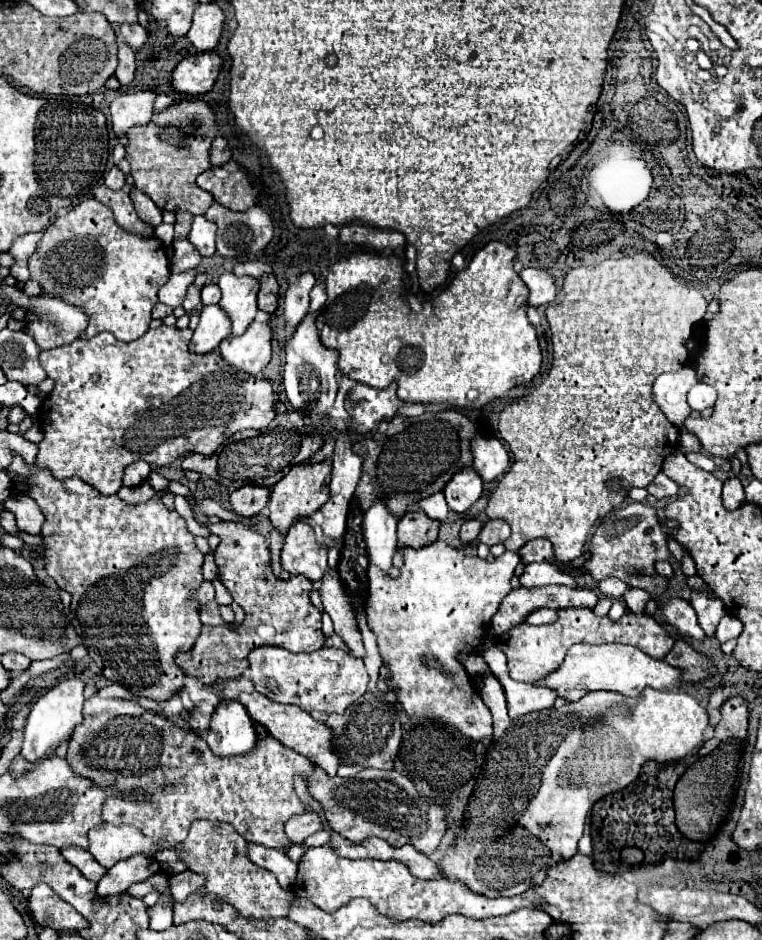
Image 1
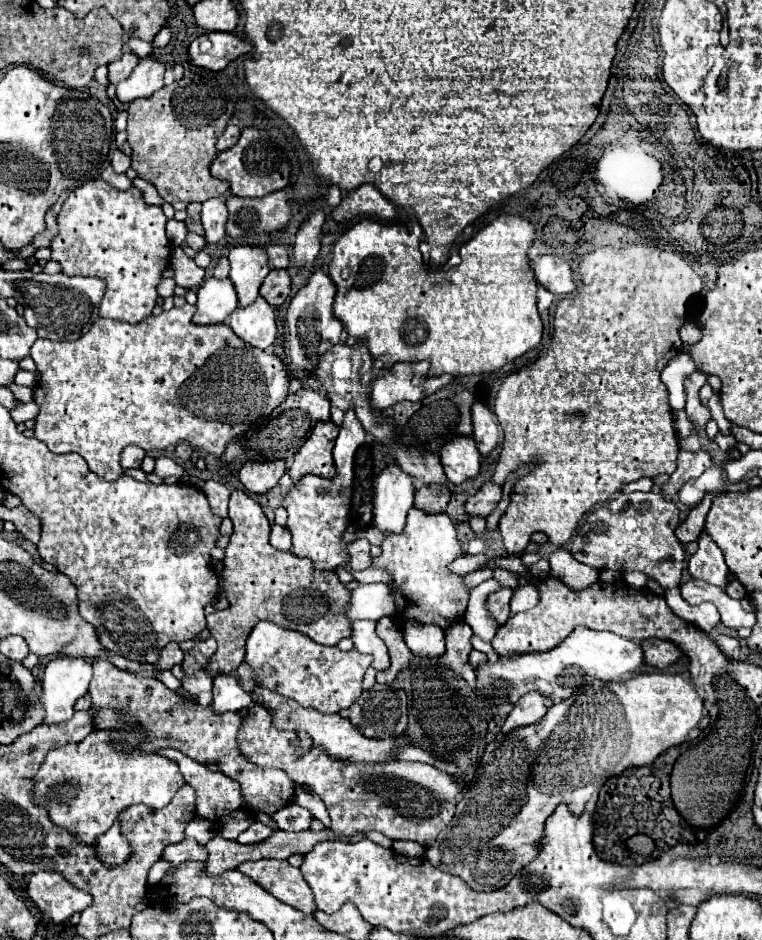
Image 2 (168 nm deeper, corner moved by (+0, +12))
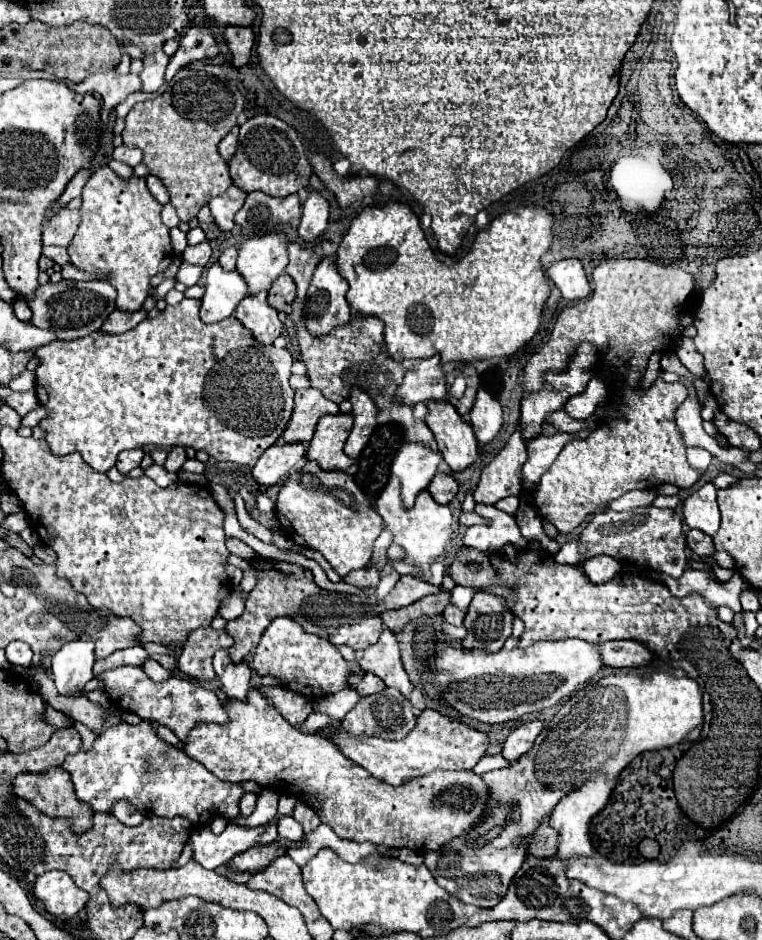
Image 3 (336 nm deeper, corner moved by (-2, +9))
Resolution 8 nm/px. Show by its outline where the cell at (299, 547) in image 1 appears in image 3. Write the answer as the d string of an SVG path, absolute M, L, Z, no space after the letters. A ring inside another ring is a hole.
M307 461L301 471L289 473L279 489L275 513L281 531L299 547L311 547L323 553L331 567L343 577L349 571L369 565L373 543L385 529L371 499L357 487L345 471L323 471L317 463Z

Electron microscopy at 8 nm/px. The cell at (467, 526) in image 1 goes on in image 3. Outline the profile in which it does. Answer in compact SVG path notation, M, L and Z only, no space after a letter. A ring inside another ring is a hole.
M517 429L505 443L505 447L483 469L475 491L475 503L495 505L503 497L519 495L523 489L521 469L525 461L527 461L527 447L521 431Z

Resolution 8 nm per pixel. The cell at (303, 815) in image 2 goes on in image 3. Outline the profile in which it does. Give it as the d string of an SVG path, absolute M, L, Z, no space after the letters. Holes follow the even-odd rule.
M283 817L279 821L279 837L285 837L289 841L299 841L303 837L303 827L293 817Z

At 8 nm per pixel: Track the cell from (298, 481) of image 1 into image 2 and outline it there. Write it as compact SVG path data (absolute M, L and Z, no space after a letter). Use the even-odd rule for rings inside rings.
M319 422L309 440L299 448L295 454L293 464L287 468L293 484L301 480L301 476L315 474L321 478L335 478L335 464L333 464L333 444L337 438L339 428L333 422Z

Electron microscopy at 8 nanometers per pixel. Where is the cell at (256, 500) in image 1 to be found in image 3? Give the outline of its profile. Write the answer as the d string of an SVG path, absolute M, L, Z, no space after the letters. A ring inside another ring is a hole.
M283 443L283 445L271 445L255 463L253 477L261 485L277 485L285 479L289 469L305 457L305 445L303 443Z

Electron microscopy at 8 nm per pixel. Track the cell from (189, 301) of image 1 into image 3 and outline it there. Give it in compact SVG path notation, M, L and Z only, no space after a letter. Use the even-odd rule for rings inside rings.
M183 261L183 263L179 265L179 271L177 271L177 281L179 281L179 283L185 283L187 287L191 287L191 285L195 285L195 283L199 281L201 273L203 273L203 267L191 265L191 263Z

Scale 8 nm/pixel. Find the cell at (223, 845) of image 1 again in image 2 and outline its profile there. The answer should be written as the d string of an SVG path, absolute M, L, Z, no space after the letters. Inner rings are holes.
M263 858L257 862L239 864L237 870L249 876L251 880L255 880L267 892L271 892L277 900L293 908L299 908L307 916L313 916L317 908L313 902L313 892L303 880L303 874L299 872L299 868L293 868L287 860Z

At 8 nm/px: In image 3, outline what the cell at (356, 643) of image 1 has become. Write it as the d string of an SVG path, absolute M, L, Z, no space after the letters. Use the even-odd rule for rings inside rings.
M385 627L379 641L365 649L359 665L363 671L377 675L387 687L399 689L401 695L409 699L413 685L403 669L403 663L399 657L399 643L397 643L395 633L391 629Z

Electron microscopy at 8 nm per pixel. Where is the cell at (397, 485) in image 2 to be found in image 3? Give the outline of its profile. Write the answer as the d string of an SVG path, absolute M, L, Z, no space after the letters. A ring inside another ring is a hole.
M403 443L399 447L393 461L393 475L397 475L401 481L401 495L407 507L411 507L417 493L431 483L441 461L441 453L427 445Z

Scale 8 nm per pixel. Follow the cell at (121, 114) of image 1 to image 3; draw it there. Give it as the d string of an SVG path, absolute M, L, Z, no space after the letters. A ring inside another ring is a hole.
M157 51L155 55L149 55L147 59L143 59L143 71L139 77L143 81L145 93L155 93L163 85L167 63L169 63L169 57L163 51Z

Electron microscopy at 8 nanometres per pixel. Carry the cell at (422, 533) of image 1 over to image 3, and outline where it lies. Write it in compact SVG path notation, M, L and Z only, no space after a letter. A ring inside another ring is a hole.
M437 473L437 475L433 477L433 481L431 481L431 485L427 487L427 491L433 495L435 501L439 501L439 503L449 503L449 501L457 495L459 485L457 485L457 481L455 481L451 475L447 475L447 473Z

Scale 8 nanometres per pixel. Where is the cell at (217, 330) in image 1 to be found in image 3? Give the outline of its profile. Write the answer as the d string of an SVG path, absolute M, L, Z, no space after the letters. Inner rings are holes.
M215 261L207 269L205 295L201 299L201 321L217 323L229 317L245 295L247 283L243 283L243 277L237 271L223 271L223 267Z

